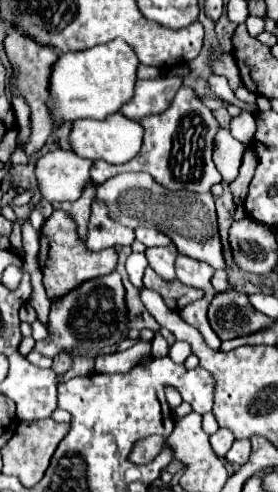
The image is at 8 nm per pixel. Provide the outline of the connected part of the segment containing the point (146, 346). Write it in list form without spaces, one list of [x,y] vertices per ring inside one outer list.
[[[138,341],[134,347],[130,347],[126,351],[98,357],[96,359],[96,371],[102,371],[102,373],[128,373],[146,355],[150,355],[150,343]]]

